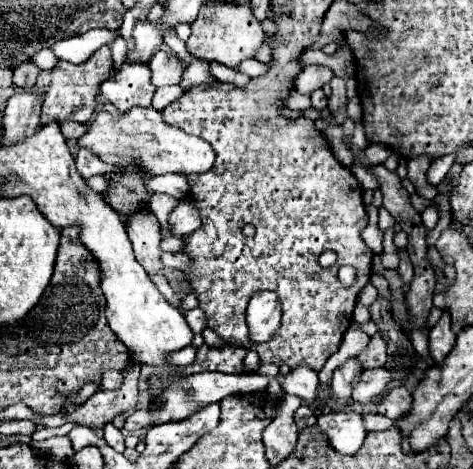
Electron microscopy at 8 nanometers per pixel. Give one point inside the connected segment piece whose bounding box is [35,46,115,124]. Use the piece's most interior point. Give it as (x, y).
(70, 89)

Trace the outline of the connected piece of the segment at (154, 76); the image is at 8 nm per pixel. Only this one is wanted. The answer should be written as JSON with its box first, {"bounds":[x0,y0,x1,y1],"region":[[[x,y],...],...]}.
{"bounds":[149,52,183,86],"region":[[[157,52],[151,60],[149,60],[149,68],[151,68],[151,80],[153,86],[167,86],[167,84],[179,84],[181,82],[181,74],[183,74],[183,64],[177,60],[177,56],[167,58],[163,56],[163,52]]]}

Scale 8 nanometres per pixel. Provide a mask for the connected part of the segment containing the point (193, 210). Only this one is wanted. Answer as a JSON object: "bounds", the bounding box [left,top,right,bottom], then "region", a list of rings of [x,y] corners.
{"bounds":[169,198,201,236],"region":[[[185,198],[179,202],[179,206],[171,212],[169,216],[169,226],[171,232],[175,236],[183,236],[183,234],[191,234],[193,230],[197,230],[201,226],[201,214],[199,208],[195,206],[195,202],[191,198]]]}

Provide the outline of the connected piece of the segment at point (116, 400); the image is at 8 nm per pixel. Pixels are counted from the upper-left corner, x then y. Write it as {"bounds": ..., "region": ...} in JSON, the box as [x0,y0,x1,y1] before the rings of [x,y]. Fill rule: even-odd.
{"bounds":[67,362,139,428],"region":[[[129,362],[123,370],[123,384],[117,390],[97,390],[81,408],[67,416],[67,420],[89,426],[101,428],[113,420],[115,414],[133,410],[137,404],[137,380],[139,380],[139,362]]]}

